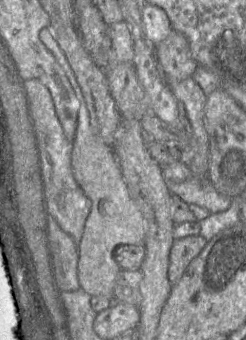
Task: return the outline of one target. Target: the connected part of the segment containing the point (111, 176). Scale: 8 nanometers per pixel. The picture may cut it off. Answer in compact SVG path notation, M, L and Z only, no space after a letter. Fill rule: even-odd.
M50 27L41 29L39 38L64 70L79 101L77 128L72 140L71 165L75 180L92 202L79 243L78 279L80 288L90 296L114 299L115 283L121 271L114 258L114 251L122 245L144 245L145 220L137 203L130 195L113 147L107 145L91 127L89 112L81 88Z

